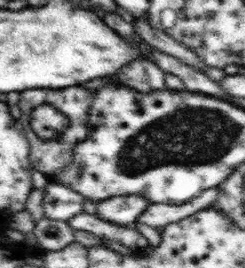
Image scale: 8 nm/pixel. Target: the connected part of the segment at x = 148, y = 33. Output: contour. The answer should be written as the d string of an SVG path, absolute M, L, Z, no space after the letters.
M135 18L132 21L132 26L137 34L140 35L151 47L163 51L177 59L181 60L185 65L195 68L203 72L203 69L207 69L207 62L199 59L197 52L193 52L193 49L167 35L167 33L153 28L147 18Z

